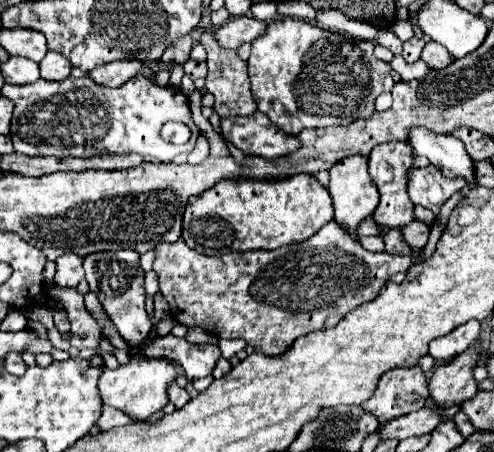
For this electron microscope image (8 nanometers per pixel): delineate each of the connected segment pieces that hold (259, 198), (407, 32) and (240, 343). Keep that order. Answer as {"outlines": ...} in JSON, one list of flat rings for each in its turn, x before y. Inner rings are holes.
{"outlines":[[[296,174,276,182,222,178,210,190,190,198,184,212,182,240,192,250,206,256,280,248,282,244,310,238,332,218,332,198,328,190,310,174]],[[411,18,406,20,395,20,394,24,391,26,391,30,402,42,406,42,414,36]],[[220,340,218,346,220,346,224,358,232,358,232,356,236,356,240,350,246,348,246,342,244,342,244,340]]]}

